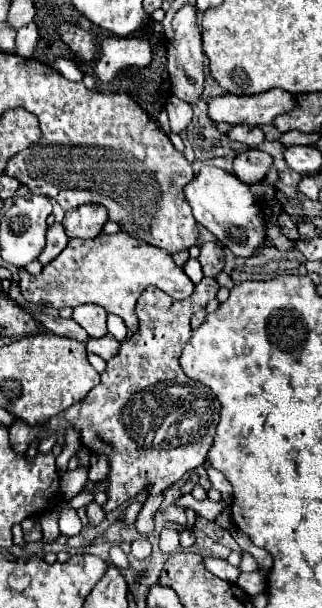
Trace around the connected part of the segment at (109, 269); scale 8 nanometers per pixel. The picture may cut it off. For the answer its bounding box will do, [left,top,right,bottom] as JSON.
[18,234,194,332]

